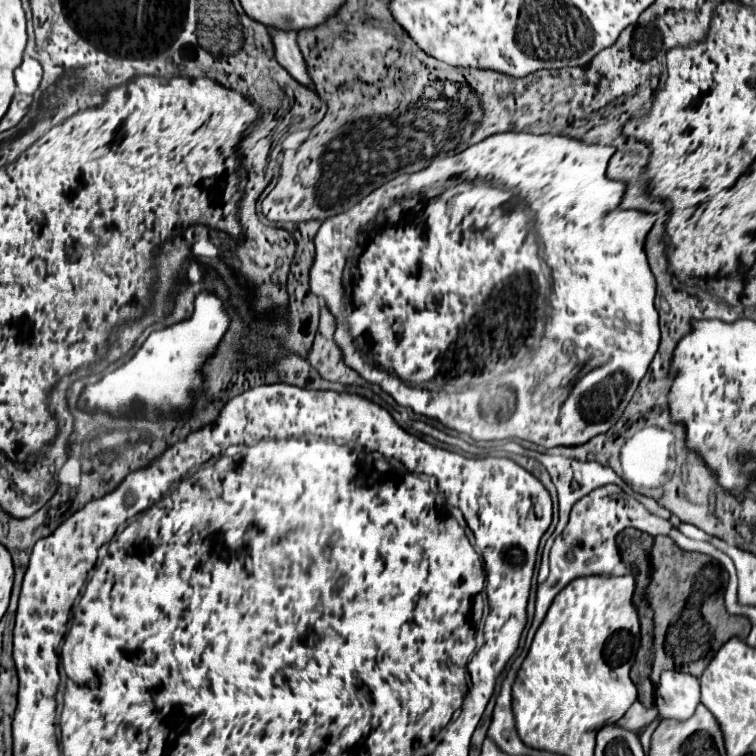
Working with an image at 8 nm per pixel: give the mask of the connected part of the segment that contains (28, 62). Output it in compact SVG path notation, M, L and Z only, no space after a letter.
M24 56L24 62L16 70L18 92L34 94L38 90L40 82L42 82L42 66L38 64L38 60L34 60L30 56Z

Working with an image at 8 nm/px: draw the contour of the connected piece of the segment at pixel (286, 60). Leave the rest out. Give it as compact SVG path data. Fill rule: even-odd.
M270 28L270 36L274 40L274 50L276 50L278 62L292 74L292 78L296 78L300 84L312 88L312 78L308 76L304 56L296 44L296 34Z

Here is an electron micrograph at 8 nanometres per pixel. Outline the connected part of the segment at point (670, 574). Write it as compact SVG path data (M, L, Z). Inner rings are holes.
M654 536L652 578L644 592L654 612L654 658L650 682L656 686L664 670L700 676L718 648L730 638L746 640L750 622L744 616L730 616L724 608L728 572L710 556L684 552L668 536Z

